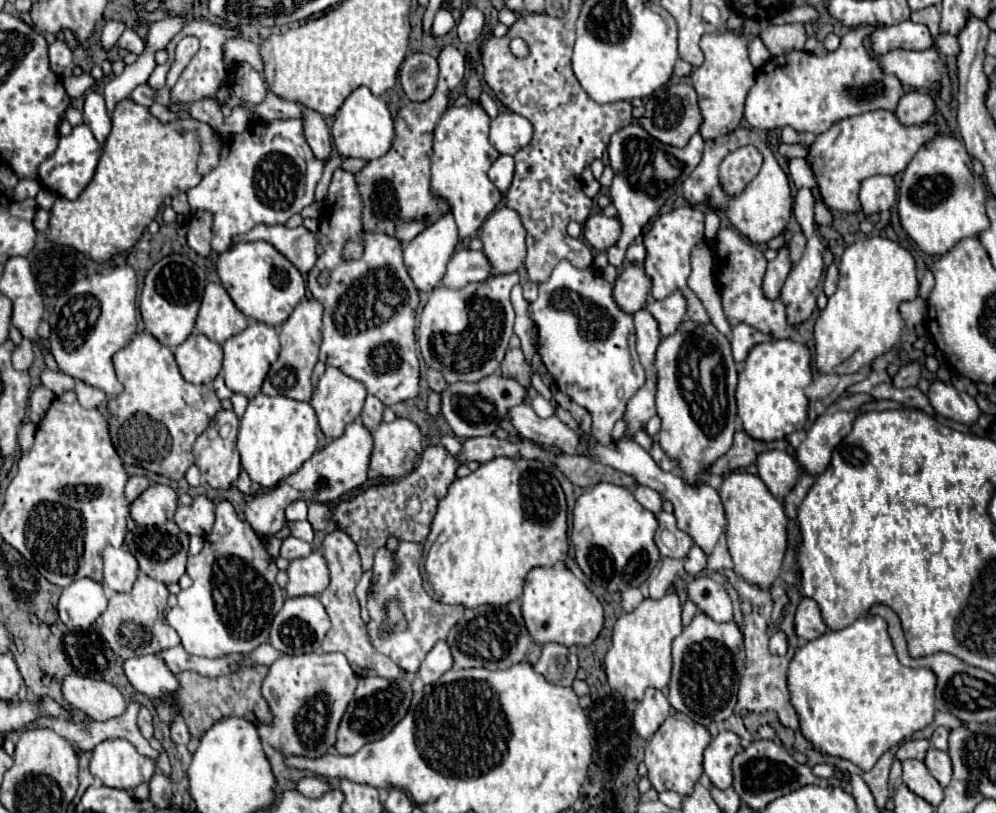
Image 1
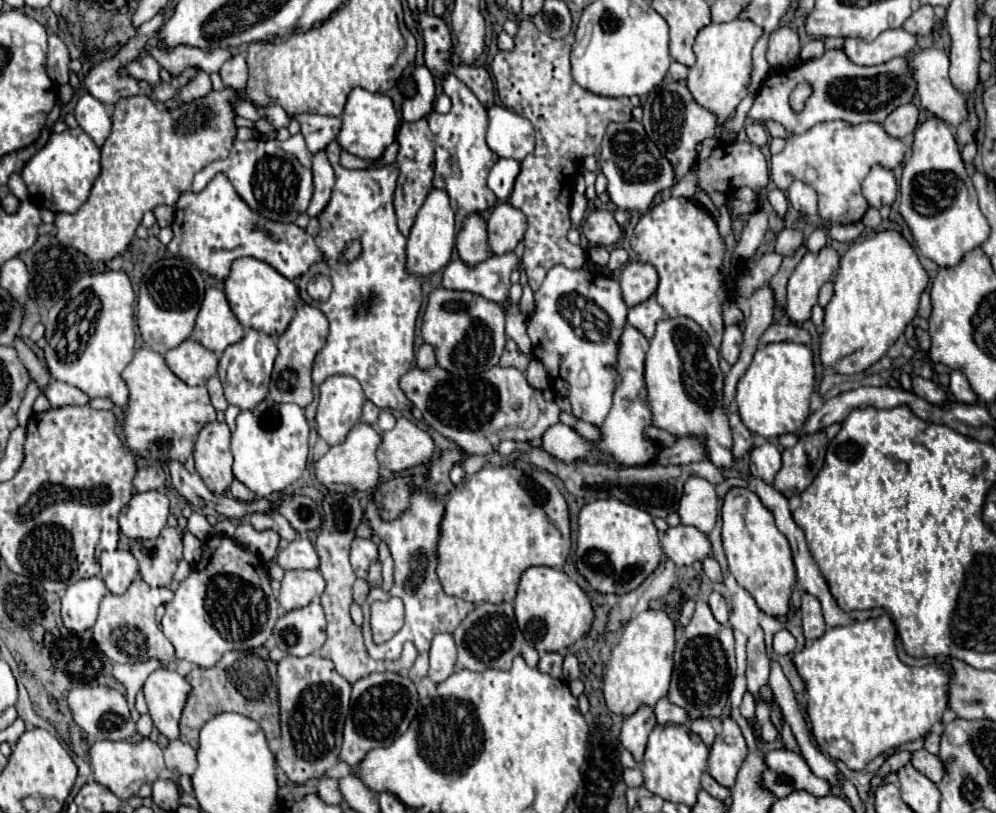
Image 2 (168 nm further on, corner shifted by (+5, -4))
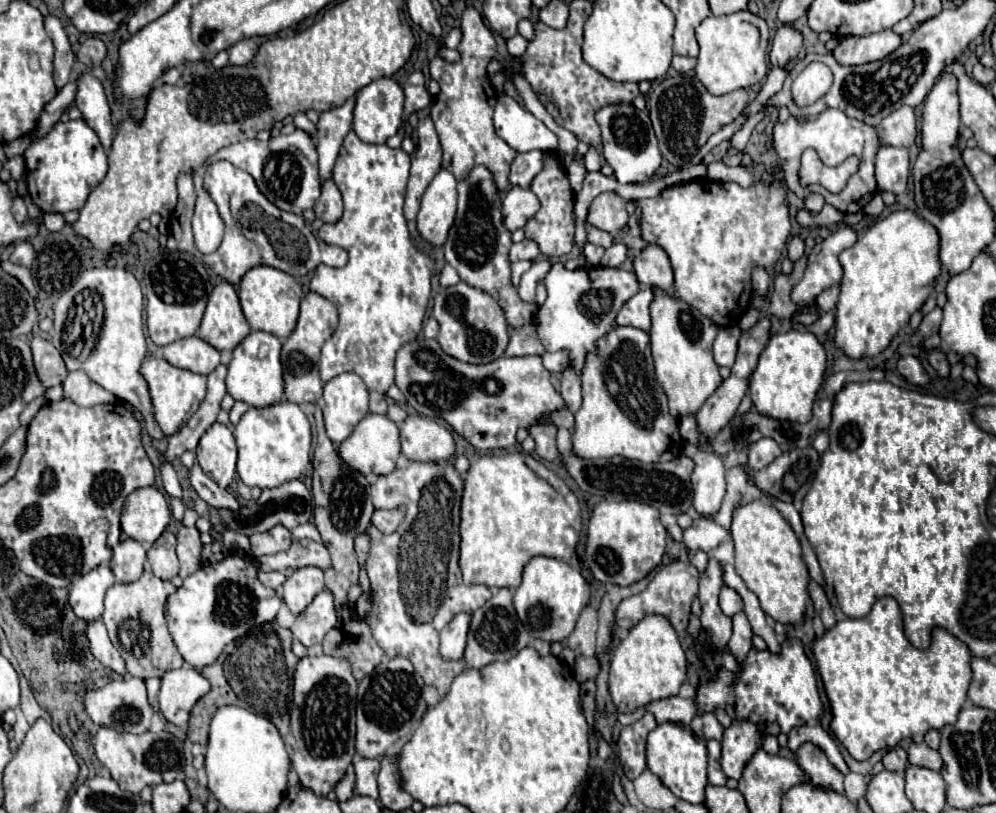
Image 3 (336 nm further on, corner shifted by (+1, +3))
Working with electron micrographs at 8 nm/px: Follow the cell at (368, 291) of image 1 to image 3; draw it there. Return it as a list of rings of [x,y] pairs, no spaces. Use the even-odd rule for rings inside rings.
[[[349,132],[343,140],[337,164],[333,166],[333,182],[343,194],[345,210],[337,224],[323,224],[319,230],[321,240],[337,240],[337,246],[345,248],[349,262],[343,268],[317,266],[313,278],[309,280],[309,290],[333,302],[339,310],[339,324],[333,336],[325,342],[321,350],[321,380],[327,382],[337,374],[355,372],[367,384],[369,390],[387,394],[393,384],[395,354],[409,340],[417,338],[429,294],[431,294],[431,266],[433,262],[419,252],[409,236],[407,222],[403,218],[403,196],[409,178],[409,154],[401,148],[389,148],[387,144],[365,144],[355,132]]]

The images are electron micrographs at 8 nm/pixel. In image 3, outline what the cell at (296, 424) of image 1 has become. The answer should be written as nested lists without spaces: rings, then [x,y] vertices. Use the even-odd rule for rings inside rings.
[[[281,400],[265,408],[249,408],[233,430],[239,448],[237,476],[247,486],[275,488],[301,478],[311,464],[311,424],[299,404]]]

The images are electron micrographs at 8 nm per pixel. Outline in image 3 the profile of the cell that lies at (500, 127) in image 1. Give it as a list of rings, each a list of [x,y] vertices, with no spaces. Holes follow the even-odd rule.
[[[507,94],[497,98],[493,124],[497,136],[503,138],[515,152],[557,150],[557,136]]]

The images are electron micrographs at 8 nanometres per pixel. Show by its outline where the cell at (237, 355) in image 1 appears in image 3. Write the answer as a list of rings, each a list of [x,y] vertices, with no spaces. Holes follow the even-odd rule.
[[[261,330],[251,332],[233,350],[231,362],[227,364],[227,392],[235,400],[241,400],[255,408],[279,402],[283,394],[283,368],[279,354],[281,354],[281,340],[277,336]]]

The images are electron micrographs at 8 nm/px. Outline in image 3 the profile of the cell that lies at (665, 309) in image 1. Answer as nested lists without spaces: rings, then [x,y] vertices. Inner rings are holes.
[[[643,288],[639,290],[617,314],[617,324],[621,326],[635,326],[645,332],[651,328],[651,316],[649,316],[649,304],[653,302],[653,290]]]

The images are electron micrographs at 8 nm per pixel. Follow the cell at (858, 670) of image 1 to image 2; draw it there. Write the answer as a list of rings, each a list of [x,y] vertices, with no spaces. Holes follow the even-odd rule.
[[[885,613],[867,621],[827,629],[823,637],[815,639],[811,645],[795,653],[793,657],[793,663],[797,671],[801,671],[801,677],[807,685],[807,713],[817,745],[833,759],[841,759],[849,769],[855,771],[867,767],[867,763],[871,763],[877,755],[885,751],[925,737],[931,731],[931,727],[941,721],[947,709],[949,681],[953,677],[951,665],[939,661],[923,667],[905,665],[897,655],[895,635],[897,627],[891,615]]]

